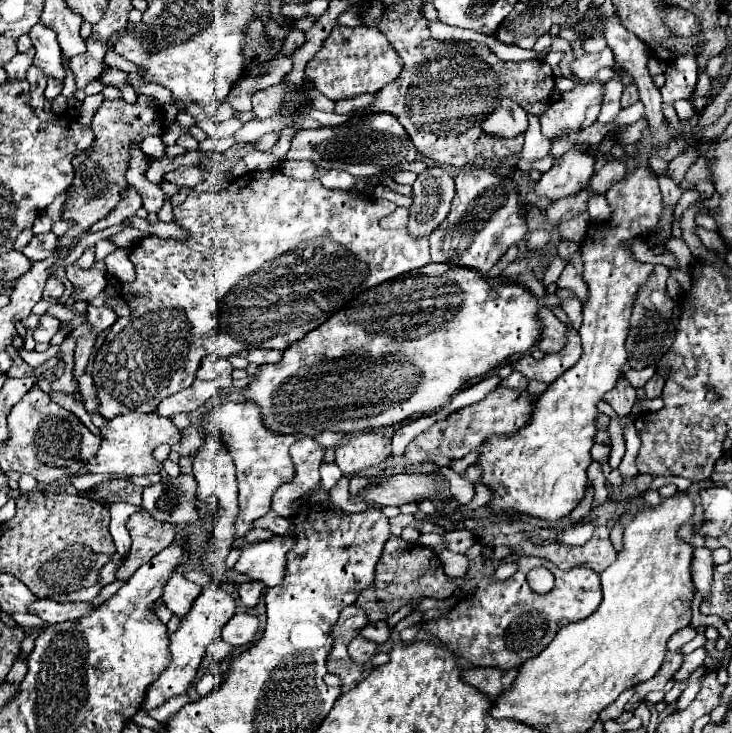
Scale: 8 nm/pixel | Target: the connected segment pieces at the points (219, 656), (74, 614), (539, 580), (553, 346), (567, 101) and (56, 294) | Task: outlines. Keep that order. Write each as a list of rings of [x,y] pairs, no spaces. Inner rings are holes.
[[[217,637],[209,647],[207,647],[207,655],[213,657],[215,661],[223,661],[231,655],[233,647],[229,647],[229,643],[225,643],[221,637]]]
[[[37,599],[29,605],[29,613],[37,615],[45,625],[73,621],[95,609],[97,607],[91,607],[89,603],[57,603],[53,599]]]
[[[537,567],[537,569],[531,569],[527,573],[527,583],[529,587],[539,593],[539,595],[545,595],[553,589],[553,573],[545,567]]]
[[[541,307],[537,311],[537,315],[541,319],[539,349],[543,353],[557,353],[557,351],[561,351],[563,345],[565,345],[565,331],[567,331],[567,327],[555,315],[549,315],[547,307]]]
[[[589,81],[585,85],[577,85],[569,93],[563,93],[563,99],[551,103],[549,111],[541,115],[543,135],[553,141],[593,125],[599,115],[603,91],[605,87],[601,83]]]
[[[51,277],[51,281],[45,285],[45,291],[43,291],[43,299],[59,299],[63,295],[65,287],[61,281],[57,281],[55,277]]]

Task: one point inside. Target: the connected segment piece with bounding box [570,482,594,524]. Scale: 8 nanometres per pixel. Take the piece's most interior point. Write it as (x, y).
(582, 512)

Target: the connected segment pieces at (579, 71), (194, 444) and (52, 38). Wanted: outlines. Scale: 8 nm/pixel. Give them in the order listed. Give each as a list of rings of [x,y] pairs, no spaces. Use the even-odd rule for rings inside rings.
[[[605,47],[601,53],[585,53],[583,57],[579,57],[579,59],[575,59],[573,61],[573,71],[575,71],[575,75],[579,77],[579,79],[585,79],[585,81],[589,81],[589,79],[595,79],[595,75],[597,75],[597,71],[599,69],[603,69],[603,67],[613,67],[615,65],[615,59],[613,59],[613,53],[609,51],[609,47]]]
[[[187,427],[181,433],[181,443],[173,445],[171,451],[175,451],[181,457],[193,457],[197,453],[197,449],[203,445],[203,433],[197,427]]]
[[[37,23],[29,31],[29,37],[31,37],[33,47],[37,51],[33,65],[39,67],[47,77],[55,79],[57,83],[63,83],[65,81],[65,67],[61,67],[61,49],[59,49],[55,31]]]

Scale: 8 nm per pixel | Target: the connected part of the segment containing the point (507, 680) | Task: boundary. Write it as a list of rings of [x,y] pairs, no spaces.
[[[471,667],[471,669],[465,669],[461,673],[461,679],[465,683],[473,685],[481,693],[485,693],[489,699],[495,699],[505,689],[509,689],[515,677],[517,677],[517,669],[501,671],[501,669],[477,669],[477,667]]]

